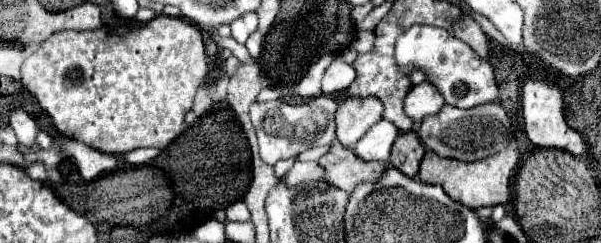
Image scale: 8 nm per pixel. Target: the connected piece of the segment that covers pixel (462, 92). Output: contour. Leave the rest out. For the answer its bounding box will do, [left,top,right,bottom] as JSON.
[394,26,498,108]

